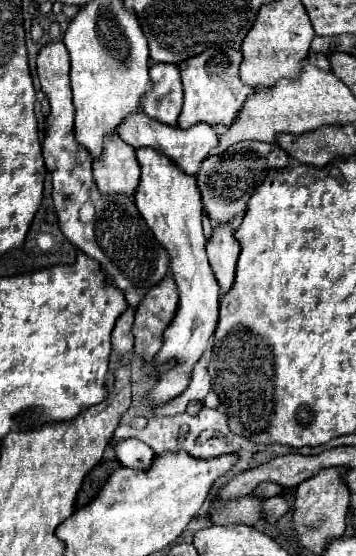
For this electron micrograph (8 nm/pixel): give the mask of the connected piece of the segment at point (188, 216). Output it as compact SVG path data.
M138 148L136 158L140 162L142 176L134 194L134 202L156 240L160 240L162 248L168 252L170 276L174 278L180 294L176 316L164 332L162 348L154 356L154 366L174 362L172 368L160 372L156 386L150 390L150 402L158 408L188 388L192 368L202 358L208 340L218 326L220 286L206 258L206 238L202 234L202 198L196 186L196 178L184 174L178 166L172 164L172 160L168 160L168 156L160 156L158 150Z

